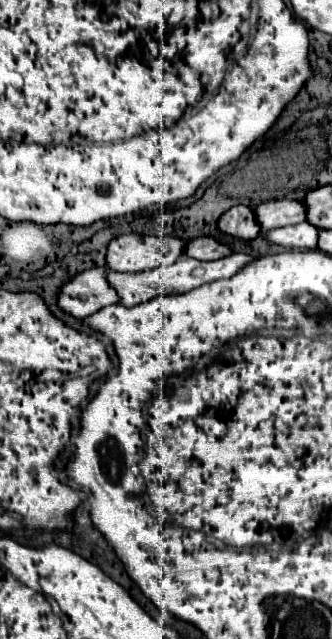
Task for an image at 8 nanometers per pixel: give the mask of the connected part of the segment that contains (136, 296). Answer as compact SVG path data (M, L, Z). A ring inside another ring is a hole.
M230 254L230 256L226 256L222 260L214 260L214 262L200 262L200 260L182 256L170 266L156 266L152 270L134 272L134 274L126 274L126 272L122 274L122 272L108 270L106 280L116 290L122 306L136 306L136 304L146 302L150 298L156 298L160 294L182 294L182 292L188 292L192 288L198 288L200 284L212 282L212 280L218 280L218 278L232 278L250 260L252 260L252 256L248 256L248 254Z

